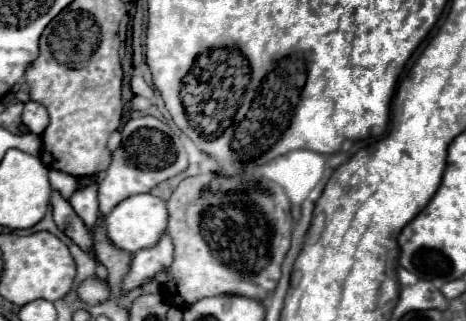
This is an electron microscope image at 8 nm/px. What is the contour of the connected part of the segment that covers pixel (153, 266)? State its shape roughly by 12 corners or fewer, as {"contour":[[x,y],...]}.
{"contour":[[163,234],[135,252],[123,292],[139,288],[171,266],[173,244]]}

